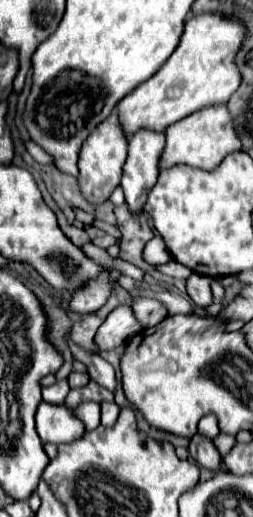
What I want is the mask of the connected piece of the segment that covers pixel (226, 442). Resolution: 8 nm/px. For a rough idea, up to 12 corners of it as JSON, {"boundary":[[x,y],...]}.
{"boundary":[[220,433],[213,442],[220,455],[234,447],[234,435]]}

